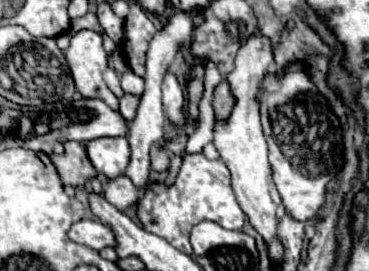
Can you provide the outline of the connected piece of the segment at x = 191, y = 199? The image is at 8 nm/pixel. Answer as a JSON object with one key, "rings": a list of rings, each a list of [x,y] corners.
{"rings":[[[201,153],[185,155],[177,181],[167,187],[163,183],[153,183],[147,187],[145,197],[137,205],[137,215],[143,227],[163,239],[167,239],[175,249],[191,255],[189,231],[193,223],[201,219],[225,223],[229,229],[241,229],[245,223],[245,213],[239,207],[235,193],[231,189],[231,175],[223,161],[209,161]]]}

